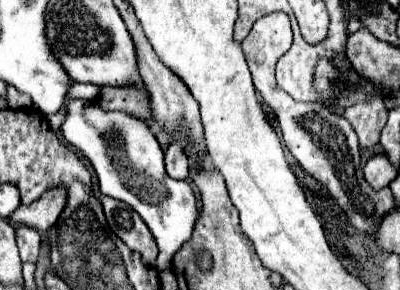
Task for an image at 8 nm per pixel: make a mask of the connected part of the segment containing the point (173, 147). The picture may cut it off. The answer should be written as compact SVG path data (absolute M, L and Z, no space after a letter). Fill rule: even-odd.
M171 142L165 150L165 170L175 180L185 180L189 176L189 158L181 142Z

